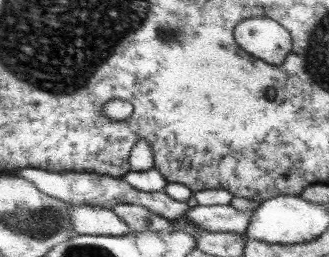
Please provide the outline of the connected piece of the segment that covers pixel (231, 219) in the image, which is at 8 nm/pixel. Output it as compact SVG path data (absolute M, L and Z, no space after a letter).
M230 204L224 205L196 205L189 207L188 211L183 213L183 219L189 219L195 227L201 229L202 232L238 232L244 234L250 223L252 212L240 212Z

